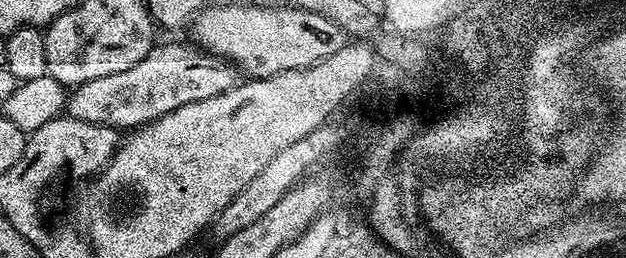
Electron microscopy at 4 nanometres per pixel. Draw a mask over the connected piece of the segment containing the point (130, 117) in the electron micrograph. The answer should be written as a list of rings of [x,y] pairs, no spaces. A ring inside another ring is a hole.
[[[164,43],[153,46],[152,52],[138,65],[130,65],[130,69],[122,69],[122,73],[110,73],[110,77],[94,77],[94,81],[80,83],[67,96],[66,115],[69,119],[86,121],[99,127],[115,127],[117,129],[135,129],[152,123],[166,113],[174,113],[174,109],[182,109],[182,105],[190,105],[194,101],[206,101],[206,97],[214,97],[218,93],[226,93],[238,82],[238,71],[233,64],[205,53],[199,46],[187,47],[184,43]]]

